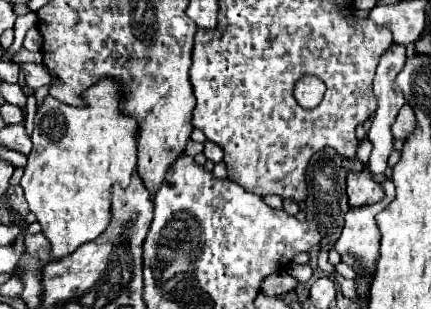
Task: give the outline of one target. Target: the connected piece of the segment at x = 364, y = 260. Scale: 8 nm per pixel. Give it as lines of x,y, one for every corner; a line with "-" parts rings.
391,179
382,183
385,198
378,204
372,206
362,206
362,208
352,208
346,216
344,216
344,230
338,238
338,242
334,244
334,250
340,254
340,260
344,264
348,264
350,268
354,268
356,276
364,276
368,280
374,278
374,266
378,262
378,246
380,246
380,230
376,226
376,214
386,208
395,198
396,190

